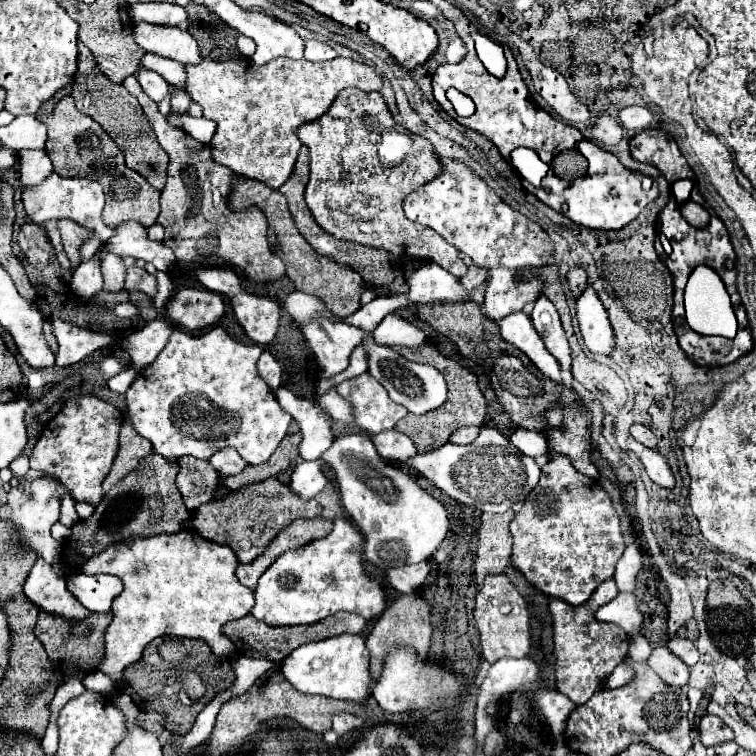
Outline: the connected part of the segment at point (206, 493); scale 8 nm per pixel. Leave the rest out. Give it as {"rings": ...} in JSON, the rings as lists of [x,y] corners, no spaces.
{"rings":[[[194,456],[180,458],[180,474],[176,484],[182,492],[184,504],[188,510],[196,510],[200,504],[210,502],[218,488],[218,472],[210,468],[210,462],[198,460]]]}

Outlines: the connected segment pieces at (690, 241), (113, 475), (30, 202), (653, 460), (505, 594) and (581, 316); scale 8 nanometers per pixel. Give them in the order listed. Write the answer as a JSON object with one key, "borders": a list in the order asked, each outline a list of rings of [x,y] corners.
{"borders":[[[[711,208],[708,211],[711,215],[708,228],[694,228],[688,222],[680,222],[680,224],[670,224],[668,222],[668,234],[674,234],[674,236],[668,236],[668,242],[672,244],[672,252],[668,256],[664,256],[664,262],[668,264],[668,268],[672,272],[672,278],[674,278],[674,304],[676,304],[674,326],[676,328],[680,326],[678,322],[682,320],[682,296],[684,296],[686,280],[688,280],[690,272],[700,264],[710,266],[712,270],[716,270],[722,276],[722,280],[726,283],[726,288],[728,288],[728,292],[734,300],[734,308],[740,308],[740,296],[738,296],[738,290],[736,290],[736,266],[732,270],[728,270],[728,266],[726,266],[728,260],[736,262],[736,254],[734,254],[734,248],[730,244],[730,238],[728,238],[728,232],[722,224],[722,220]]],[[[124,422],[120,430],[120,450],[112,464],[110,474],[102,482],[102,492],[106,494],[118,480],[122,480],[128,472],[132,472],[150,450],[152,444],[148,440],[142,440],[142,436],[138,436],[134,428],[130,428],[130,422]]],[[[56,172],[44,180],[38,186],[30,186],[24,190],[22,194],[24,200],[24,208],[26,214],[38,224],[38,222],[46,222],[50,218],[70,218],[86,228],[90,228],[94,232],[94,238],[88,240],[82,246],[82,260],[88,260],[90,256],[94,256],[98,252],[98,248],[104,244],[102,240],[108,240],[110,236],[114,236],[114,230],[108,228],[102,222],[102,204],[104,204],[104,190],[100,184],[96,184],[94,180],[86,180],[86,178],[62,178]]],[[[634,438],[628,440],[628,448],[644,462],[648,476],[650,476],[656,484],[660,484],[660,486],[664,486],[664,488],[674,488],[674,484],[676,484],[674,474],[672,474],[672,470],[670,470],[668,460],[666,460],[660,452],[642,446],[642,444],[636,442]]],[[[506,574],[488,576],[484,580],[482,590],[476,594],[474,608],[476,628],[480,632],[482,656],[494,664],[500,658],[524,658],[530,652],[530,612],[526,600],[518,594],[514,584],[506,578]]],[[[586,288],[586,292],[576,300],[576,316],[586,348],[592,354],[610,356],[616,348],[614,330],[608,320],[608,312],[592,288]]]]}

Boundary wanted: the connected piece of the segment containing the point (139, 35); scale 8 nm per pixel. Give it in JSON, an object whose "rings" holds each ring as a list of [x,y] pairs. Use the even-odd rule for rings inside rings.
{"rings":[[[134,24],[134,38],[138,40],[138,46],[142,46],[148,52],[154,52],[158,56],[166,56],[172,60],[178,60],[182,64],[198,64],[200,60],[200,50],[198,44],[194,40],[194,36],[190,36],[188,30],[180,30],[178,26],[158,26],[158,24]]]}

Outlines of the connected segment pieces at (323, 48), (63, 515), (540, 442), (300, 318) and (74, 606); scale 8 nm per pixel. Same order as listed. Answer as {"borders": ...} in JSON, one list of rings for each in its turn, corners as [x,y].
{"borders":[[[[308,40],[306,42],[306,50],[304,50],[306,60],[322,62],[322,60],[332,60],[336,56],[338,56],[338,52],[332,46],[328,46],[328,44],[320,42],[320,40]]],[[[72,496],[62,498],[62,512],[60,512],[60,522],[64,526],[74,526],[78,522],[78,514],[74,510],[74,500]]],[[[518,428],[518,430],[510,436],[510,442],[512,442],[520,452],[524,452],[526,456],[532,456],[532,458],[540,458],[540,456],[546,456],[546,454],[548,454],[548,440],[546,440],[546,434],[544,434],[544,432]]],[[[292,292],[286,300],[284,300],[284,308],[288,310],[288,314],[298,322],[306,322],[310,320],[310,316],[316,316],[318,312],[326,312],[326,316],[330,316],[332,312],[326,310],[326,306],[322,304],[322,300],[318,300],[316,296],[304,294],[304,292]]],[[[36,560],[32,566],[24,582],[24,594],[40,610],[66,620],[84,620],[92,616],[92,612],[82,608],[82,604],[72,596],[72,592],[66,588],[66,582],[54,576],[52,566],[44,560]]]]}

